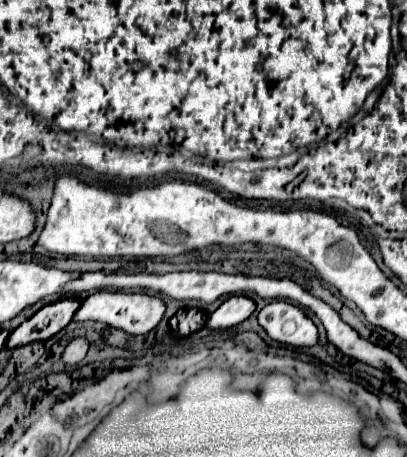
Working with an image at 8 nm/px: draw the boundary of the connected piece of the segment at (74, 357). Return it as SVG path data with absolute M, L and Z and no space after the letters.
M74 338L74 340L66 346L66 350L64 350L64 354L62 354L60 360L62 360L64 364L68 364L68 366L74 366L74 364L78 364L80 360L84 360L86 352L88 352L88 340L84 340L84 338Z

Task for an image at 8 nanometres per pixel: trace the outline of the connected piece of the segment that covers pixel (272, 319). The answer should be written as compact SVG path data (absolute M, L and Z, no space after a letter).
M278 300L266 304L258 312L258 324L272 340L292 346L314 346L318 342L318 330L314 322L296 306Z

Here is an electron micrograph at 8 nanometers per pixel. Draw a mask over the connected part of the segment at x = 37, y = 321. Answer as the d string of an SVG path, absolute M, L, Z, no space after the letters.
M58 300L38 310L30 320L22 322L6 340L4 348L18 348L32 342L42 342L60 332L78 310L78 300Z

